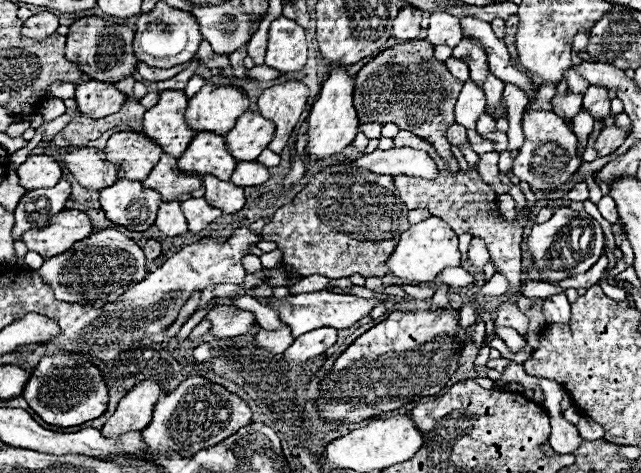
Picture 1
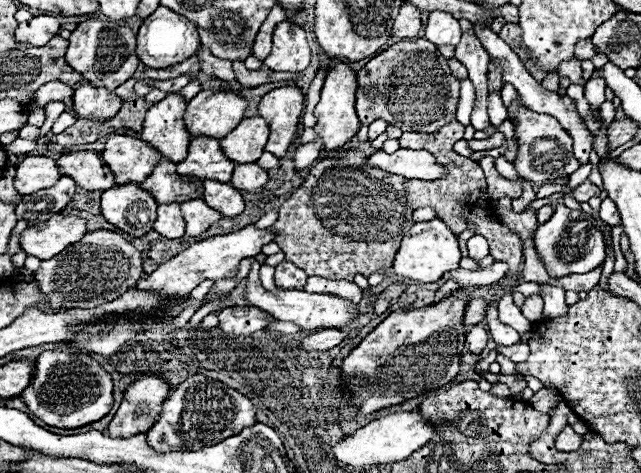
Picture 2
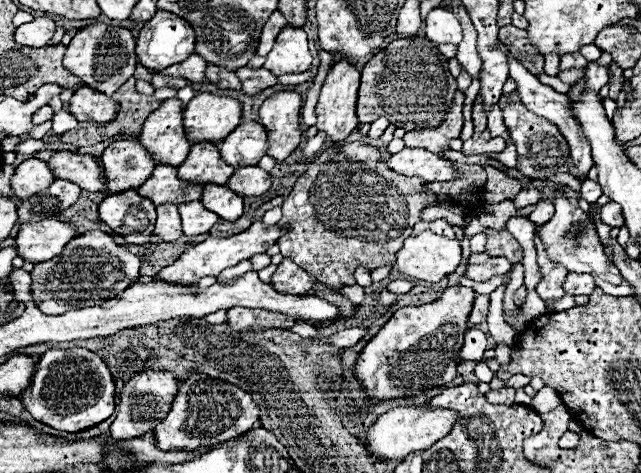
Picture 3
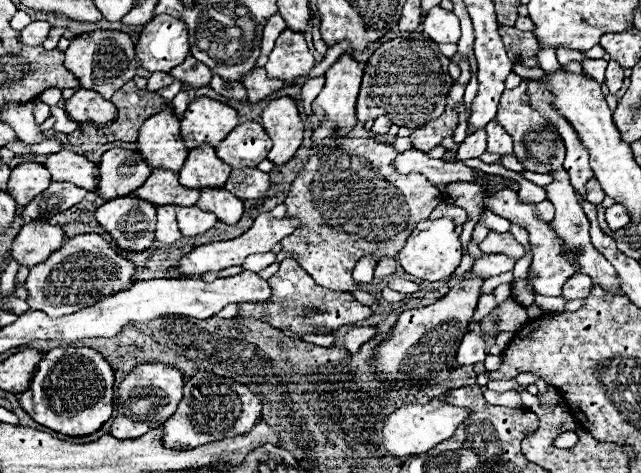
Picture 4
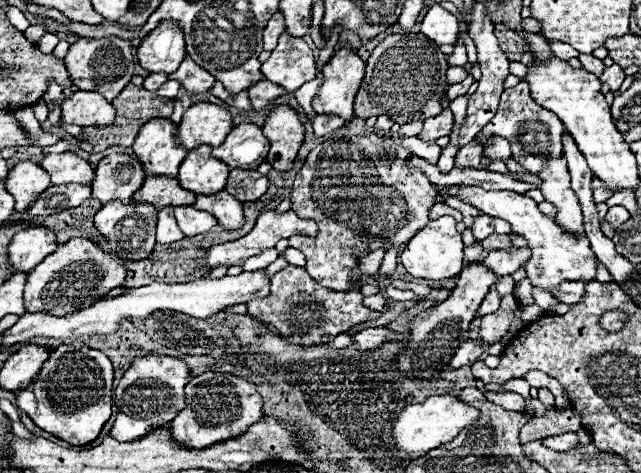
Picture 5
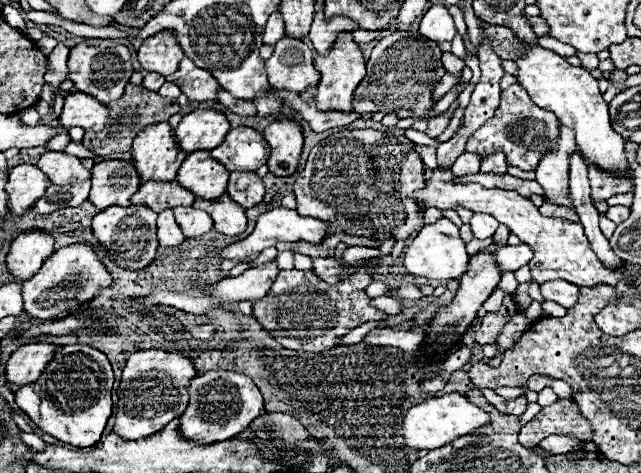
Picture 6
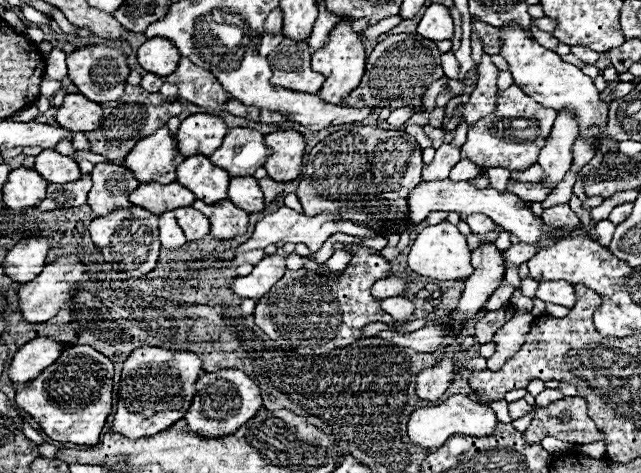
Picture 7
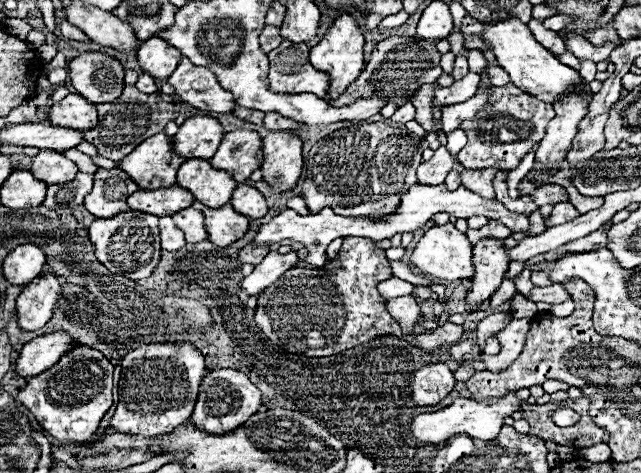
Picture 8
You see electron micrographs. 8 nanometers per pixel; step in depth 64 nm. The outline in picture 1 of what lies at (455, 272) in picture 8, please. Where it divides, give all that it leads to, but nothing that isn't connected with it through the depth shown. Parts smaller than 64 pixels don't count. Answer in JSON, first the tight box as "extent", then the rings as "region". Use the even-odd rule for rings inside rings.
{"extent":[388,216,460,282],"region":[[[432,216],[424,222],[412,224],[410,230],[406,230],[400,236],[398,246],[394,248],[392,256],[388,258],[388,268],[398,278],[408,278],[414,282],[432,282],[444,268],[460,266],[460,252],[458,252],[458,236],[450,230],[450,226]]]}

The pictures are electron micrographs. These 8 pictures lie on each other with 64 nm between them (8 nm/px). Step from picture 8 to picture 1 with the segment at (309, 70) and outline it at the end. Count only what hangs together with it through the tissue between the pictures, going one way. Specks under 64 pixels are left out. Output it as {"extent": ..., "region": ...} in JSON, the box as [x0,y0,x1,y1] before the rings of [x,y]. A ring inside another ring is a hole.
{"extent":[266,16,308,72],"region":[[[280,16],[270,24],[266,66],[280,72],[298,72],[308,60],[304,28]]]}

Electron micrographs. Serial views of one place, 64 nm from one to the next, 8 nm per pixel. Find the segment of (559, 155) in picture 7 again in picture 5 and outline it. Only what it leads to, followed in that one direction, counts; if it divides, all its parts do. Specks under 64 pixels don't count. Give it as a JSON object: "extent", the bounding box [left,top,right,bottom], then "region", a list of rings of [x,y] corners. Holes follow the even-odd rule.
{"extent":[538,158,584,234],"region":[[[556,158],[556,160],[548,160],[542,168],[542,172],[538,172],[540,180],[542,180],[542,194],[546,198],[546,202],[552,202],[558,208],[558,222],[564,230],[576,232],[576,234],[584,234],[584,224],[582,224],[582,212],[578,206],[578,198],[574,194],[574,190],[570,188],[570,174],[566,170],[566,160]]]}

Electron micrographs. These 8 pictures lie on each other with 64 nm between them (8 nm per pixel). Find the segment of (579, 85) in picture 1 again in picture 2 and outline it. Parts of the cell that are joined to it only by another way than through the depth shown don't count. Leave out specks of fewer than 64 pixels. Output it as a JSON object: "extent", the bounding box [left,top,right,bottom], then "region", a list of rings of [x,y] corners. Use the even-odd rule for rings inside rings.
{"extent":[558,58,582,84],"region":[[[576,58],[572,60],[566,60],[558,66],[558,74],[560,76],[568,76],[572,80],[572,84],[580,84],[582,82],[582,66]]]}

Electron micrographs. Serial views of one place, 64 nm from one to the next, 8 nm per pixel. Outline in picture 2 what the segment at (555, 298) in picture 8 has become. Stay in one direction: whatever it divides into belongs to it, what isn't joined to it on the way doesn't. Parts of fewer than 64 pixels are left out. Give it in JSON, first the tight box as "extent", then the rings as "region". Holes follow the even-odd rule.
{"extent":[552,267,602,292],"region":[[[602,267],[584,274],[568,274],[568,276],[562,276],[562,278],[554,280],[552,284],[554,286],[560,286],[564,290],[572,290],[572,292],[590,292],[598,284],[598,278],[601,277],[601,272]]]}

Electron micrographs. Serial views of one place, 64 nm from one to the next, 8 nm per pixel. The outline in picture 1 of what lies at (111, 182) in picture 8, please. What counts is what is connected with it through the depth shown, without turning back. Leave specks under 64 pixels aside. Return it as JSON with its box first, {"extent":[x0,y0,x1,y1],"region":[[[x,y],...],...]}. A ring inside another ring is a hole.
{"extent":[106,132,162,182],"region":[[[116,132],[106,142],[106,158],[118,164],[118,178],[144,182],[158,164],[162,150],[140,132]]]}

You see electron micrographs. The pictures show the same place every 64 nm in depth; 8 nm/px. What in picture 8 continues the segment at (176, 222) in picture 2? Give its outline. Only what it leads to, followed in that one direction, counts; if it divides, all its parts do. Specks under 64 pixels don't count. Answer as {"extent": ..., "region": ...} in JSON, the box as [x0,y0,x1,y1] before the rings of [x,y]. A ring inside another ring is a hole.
{"extent":[160,216,186,252],"region":[[[170,216],[160,218],[160,238],[162,238],[162,250],[174,252],[186,246],[186,240],[182,238],[182,230],[178,230]]]}

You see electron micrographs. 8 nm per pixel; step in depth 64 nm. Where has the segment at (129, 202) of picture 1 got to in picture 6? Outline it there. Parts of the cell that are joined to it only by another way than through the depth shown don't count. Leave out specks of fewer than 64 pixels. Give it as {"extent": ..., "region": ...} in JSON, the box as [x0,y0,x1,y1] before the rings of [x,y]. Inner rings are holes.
{"extent":[92,206,158,270],"region":[[[110,206],[110,210],[100,212],[92,220],[92,232],[98,244],[106,248],[106,254],[114,260],[116,266],[124,270],[144,270],[152,264],[158,248],[156,238],[156,212],[146,206]]]}

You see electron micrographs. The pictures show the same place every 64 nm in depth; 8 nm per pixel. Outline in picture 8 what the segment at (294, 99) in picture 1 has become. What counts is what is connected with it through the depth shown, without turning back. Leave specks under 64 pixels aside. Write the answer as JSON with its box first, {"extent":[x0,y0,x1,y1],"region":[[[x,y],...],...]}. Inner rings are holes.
{"extent":[262,132,302,194],"region":[[[270,132],[264,138],[264,162],[262,162],[262,174],[264,180],[274,188],[274,194],[288,192],[296,186],[300,174],[302,174],[302,140],[298,136],[286,134],[286,132]]]}

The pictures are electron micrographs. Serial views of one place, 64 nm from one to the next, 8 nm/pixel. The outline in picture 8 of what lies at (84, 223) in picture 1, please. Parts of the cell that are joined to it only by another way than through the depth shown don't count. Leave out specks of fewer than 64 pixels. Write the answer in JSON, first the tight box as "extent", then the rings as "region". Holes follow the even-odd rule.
{"extent":[2,244,46,286],"region":[[[22,244],[4,258],[2,274],[14,286],[28,286],[42,272],[44,264],[46,256],[38,246]]]}

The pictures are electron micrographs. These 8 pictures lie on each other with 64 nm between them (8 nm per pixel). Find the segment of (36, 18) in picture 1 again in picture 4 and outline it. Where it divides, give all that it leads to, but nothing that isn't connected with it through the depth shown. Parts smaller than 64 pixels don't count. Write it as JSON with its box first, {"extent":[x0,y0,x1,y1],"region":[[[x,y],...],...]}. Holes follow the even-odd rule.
{"extent":[20,20,50,46],"region":[[[38,20],[28,24],[24,30],[20,30],[20,40],[26,42],[28,46],[40,46],[46,40],[48,32],[50,32],[50,24]]]}

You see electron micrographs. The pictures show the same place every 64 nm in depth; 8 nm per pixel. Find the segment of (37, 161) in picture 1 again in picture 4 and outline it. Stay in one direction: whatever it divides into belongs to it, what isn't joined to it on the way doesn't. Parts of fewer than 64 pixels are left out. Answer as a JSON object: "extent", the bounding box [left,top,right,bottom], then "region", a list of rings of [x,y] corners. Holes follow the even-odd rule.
{"extent":[6,162,52,208],"region":[[[22,162],[12,170],[6,192],[12,194],[16,204],[22,208],[28,202],[32,202],[34,196],[38,196],[42,190],[46,190],[46,186],[50,186],[50,182],[52,182],[50,172],[42,164]]]}

